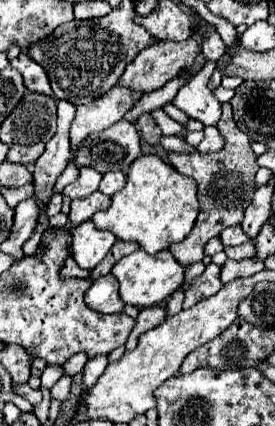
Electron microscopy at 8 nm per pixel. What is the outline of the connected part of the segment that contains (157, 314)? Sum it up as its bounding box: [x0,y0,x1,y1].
[125,305,165,351]

